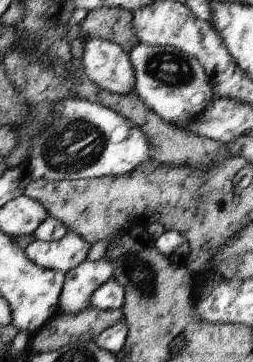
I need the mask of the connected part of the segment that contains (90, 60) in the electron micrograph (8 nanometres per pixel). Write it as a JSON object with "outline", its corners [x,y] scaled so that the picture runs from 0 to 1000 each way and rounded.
{"outline":[[[340,105],[320,177],[336,210],[395,246],[474,262],[530,254],[534,213],[510,149],[466,122]]]}

